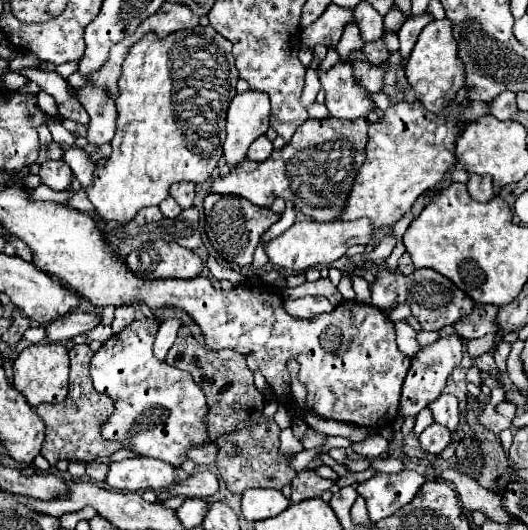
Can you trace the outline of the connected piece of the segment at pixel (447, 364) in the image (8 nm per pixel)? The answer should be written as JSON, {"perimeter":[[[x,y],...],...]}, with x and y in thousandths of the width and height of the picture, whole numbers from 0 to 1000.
{"perimeter":[[[850,632],[850,636],[835,636],[831,643],[824,643],[820,651],[809,651],[809,655],[797,655],[794,666],[782,674],[782,685],[778,685],[778,696],[767,711],[767,723],[763,723],[763,742],[759,742],[759,768],[756,768],[756,779],[767,783],[767,787],[786,787],[797,772],[805,772],[816,757],[824,757],[843,726],[847,726],[847,715],[858,700],[862,689],[869,689],[873,681],[873,636],[869,632]]]}

